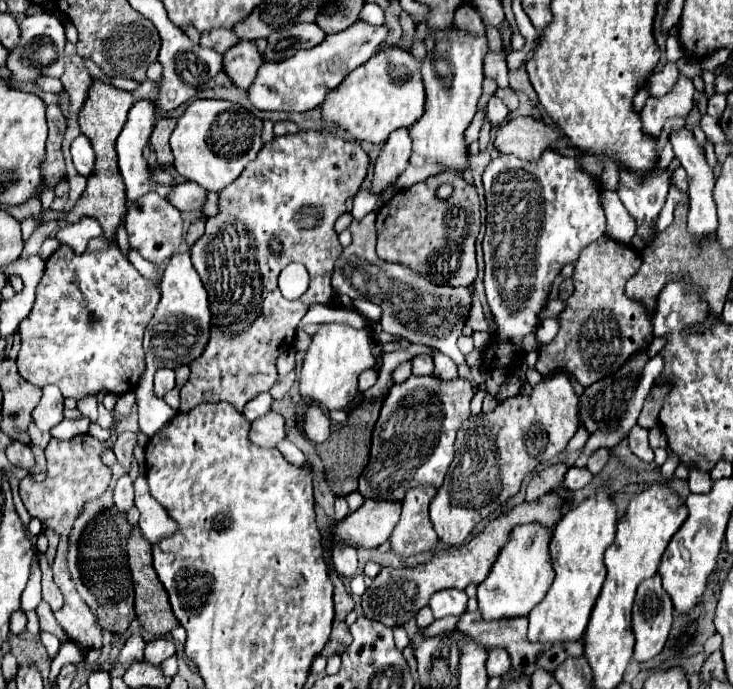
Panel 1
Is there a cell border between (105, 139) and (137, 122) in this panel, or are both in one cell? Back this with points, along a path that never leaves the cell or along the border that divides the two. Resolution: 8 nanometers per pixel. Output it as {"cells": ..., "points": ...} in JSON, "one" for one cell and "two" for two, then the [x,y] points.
{"cells":"two","points":[[127,210],[125,185],[118,169],[116,141],[123,126],[125,126],[129,110],[134,106],[134,103],[141,100],[150,100],[152,102]]}

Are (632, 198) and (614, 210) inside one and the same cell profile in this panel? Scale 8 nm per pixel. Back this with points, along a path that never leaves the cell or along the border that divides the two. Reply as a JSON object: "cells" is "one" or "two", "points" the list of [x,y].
{"cells":"two","points":[[617,191],[618,197],[621,199],[621,202],[623,202],[625,208],[633,215],[634,221],[637,221],[638,230],[636,234]]}

